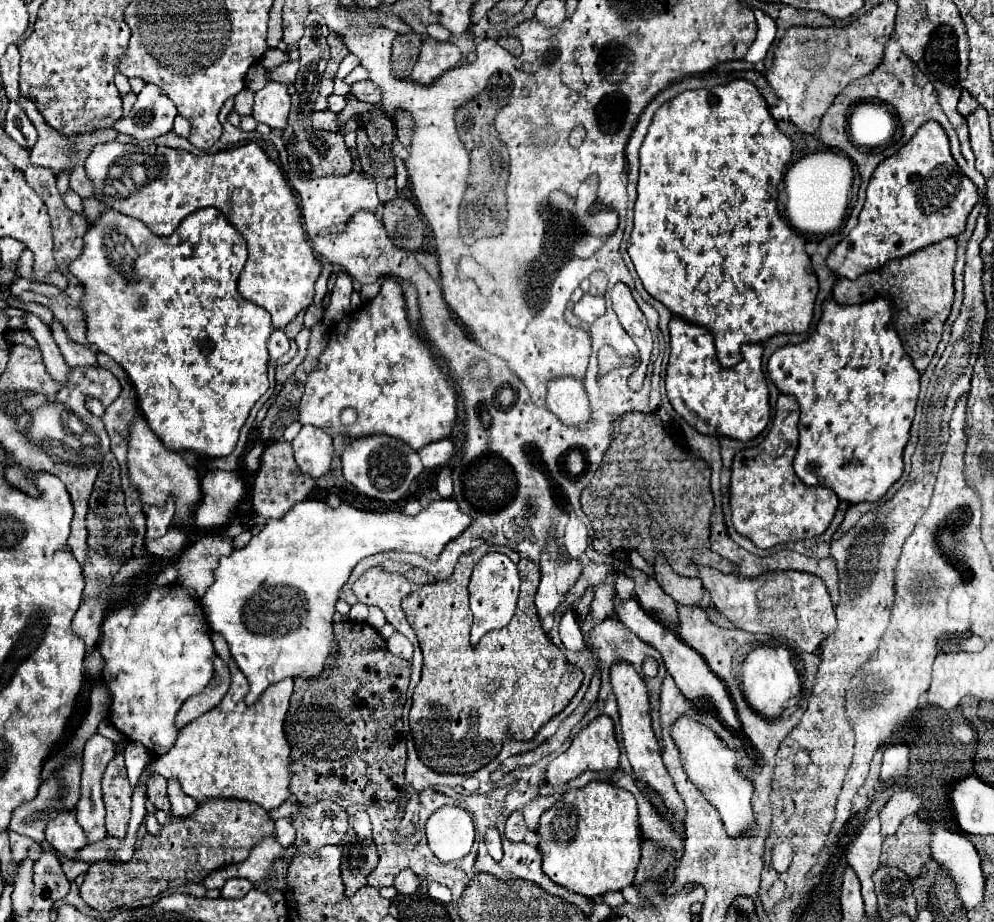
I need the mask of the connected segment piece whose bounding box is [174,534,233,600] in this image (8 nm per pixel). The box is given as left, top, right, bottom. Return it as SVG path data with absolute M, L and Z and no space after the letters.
M219 534L203 536L197 544L187 548L187 552L179 556L174 565L178 572L175 583L185 588L195 600L201 600L209 584L213 584L213 570L217 568L219 558L231 552L231 540L225 540Z

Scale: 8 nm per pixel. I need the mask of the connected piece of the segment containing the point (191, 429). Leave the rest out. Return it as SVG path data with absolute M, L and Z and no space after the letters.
M107 208L89 226L89 232L83 236L83 240L85 240L83 254L77 260L73 260L73 264L69 264L69 272L85 288L85 294L81 298L81 310L85 312L89 344L93 344L97 348L97 352L111 356L115 362L119 362L123 366L123 370L127 372L129 380L135 386L135 392L139 398L139 408L141 408L147 424L151 426L151 430L161 438L161 442L169 450L173 450L173 452L175 450L177 452L191 450L199 456L211 456L211 458L229 456L235 450L239 430L245 424L249 410L269 388L269 382L267 382L267 360L269 360L267 340L269 340L269 334L273 330L271 316L261 306L255 306L253 302L245 300L237 290L237 280L239 280L239 274L241 274L245 260L247 260L245 238L231 226L231 222L217 208L201 208L201 210L189 214L171 236L157 236L141 220L125 216L113 208Z

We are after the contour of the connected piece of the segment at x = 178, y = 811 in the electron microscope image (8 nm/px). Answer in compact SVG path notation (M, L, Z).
M169 780L169 800L171 800L171 814L177 818L187 818L197 810L197 802L189 800L189 796L185 796L181 790L181 786L177 784L177 780Z

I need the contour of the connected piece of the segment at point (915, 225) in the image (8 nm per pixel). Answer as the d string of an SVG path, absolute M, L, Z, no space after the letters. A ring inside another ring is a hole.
M929 120L897 154L875 168L859 222L831 250L827 266L837 276L855 280L893 258L909 256L951 236L957 238L965 230L967 216L977 200L977 186L953 160L945 130L939 122Z

